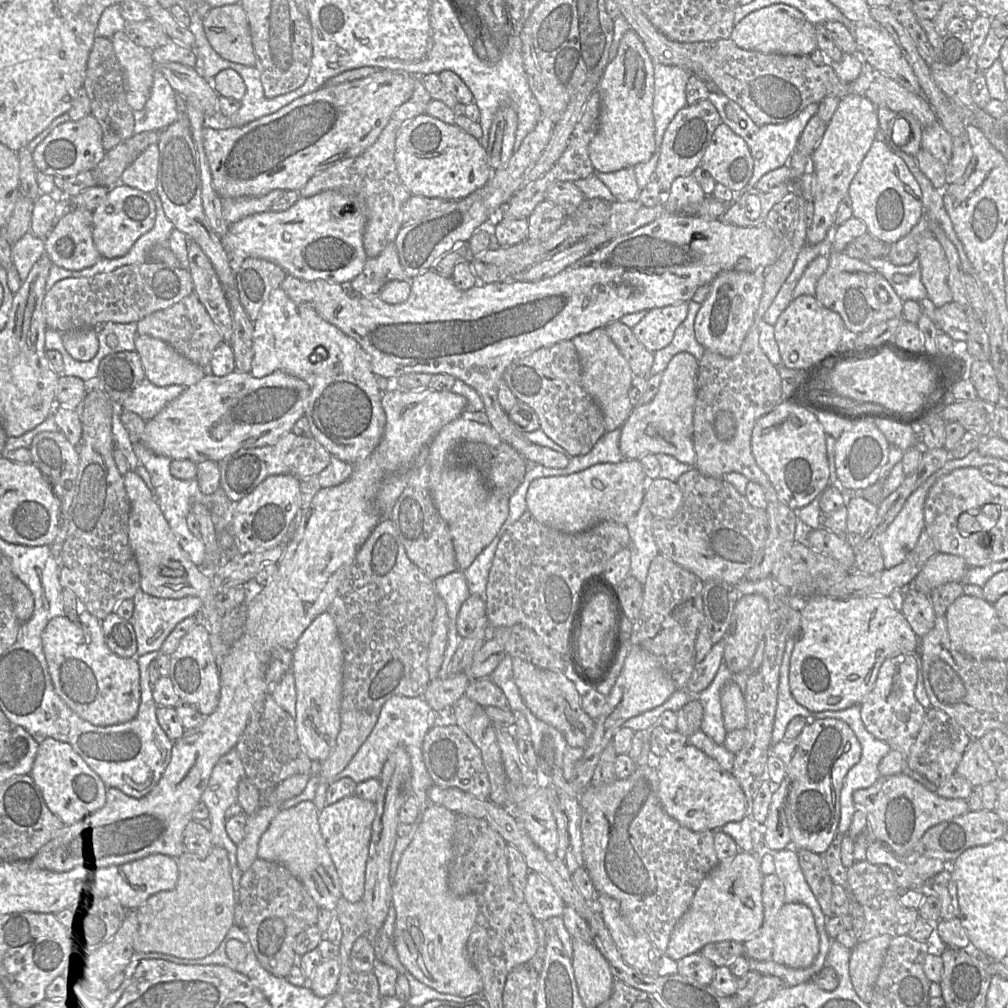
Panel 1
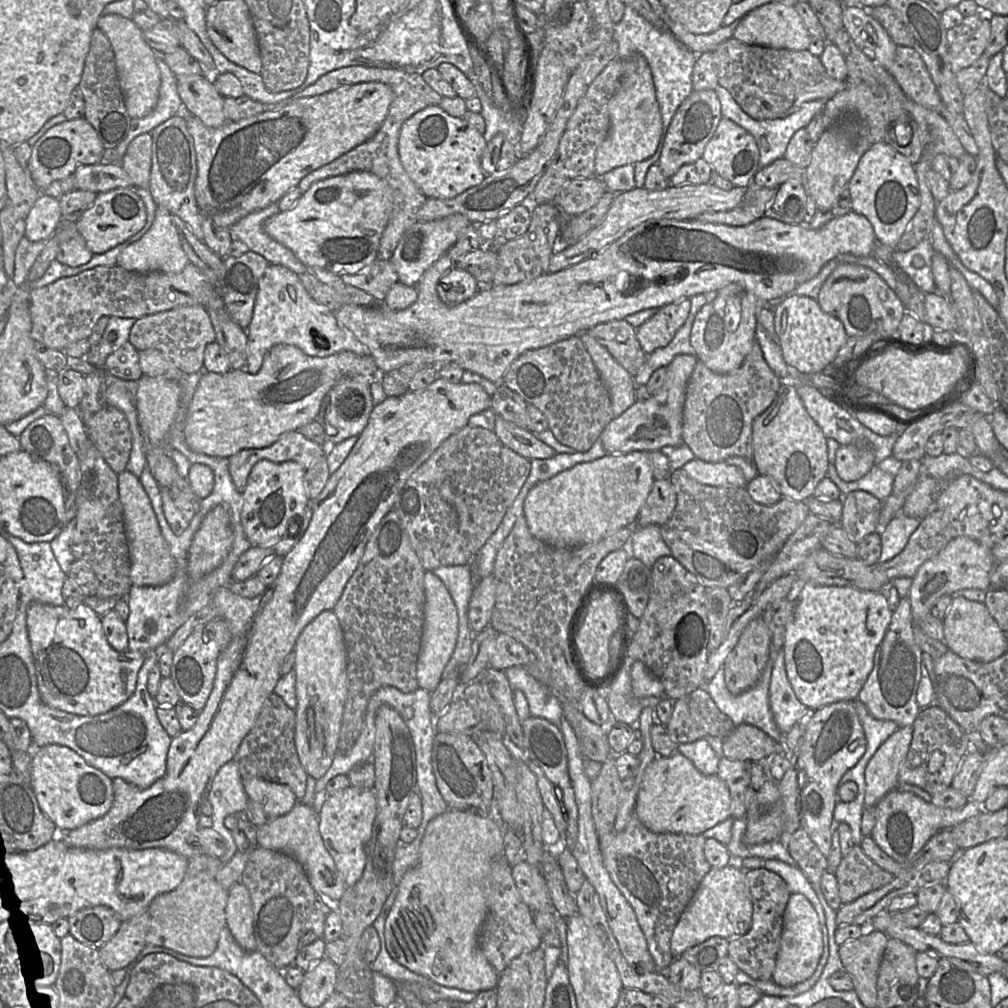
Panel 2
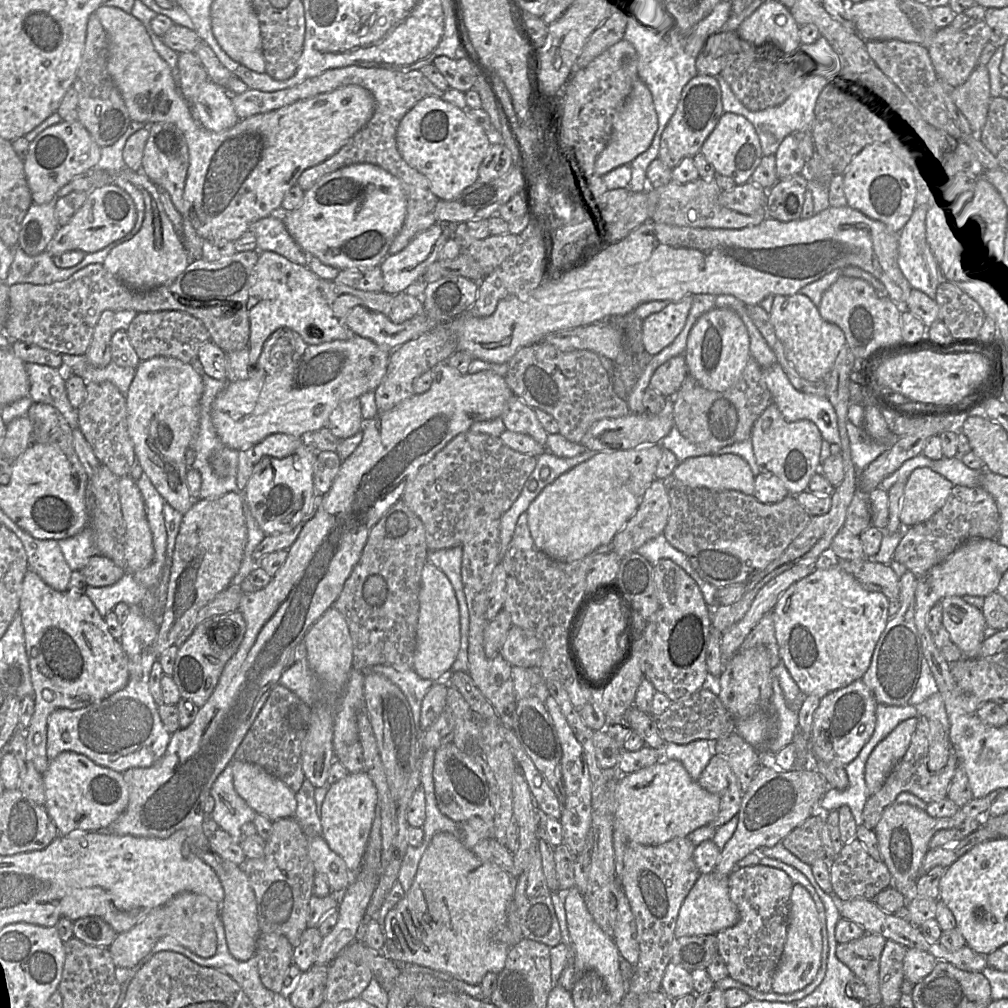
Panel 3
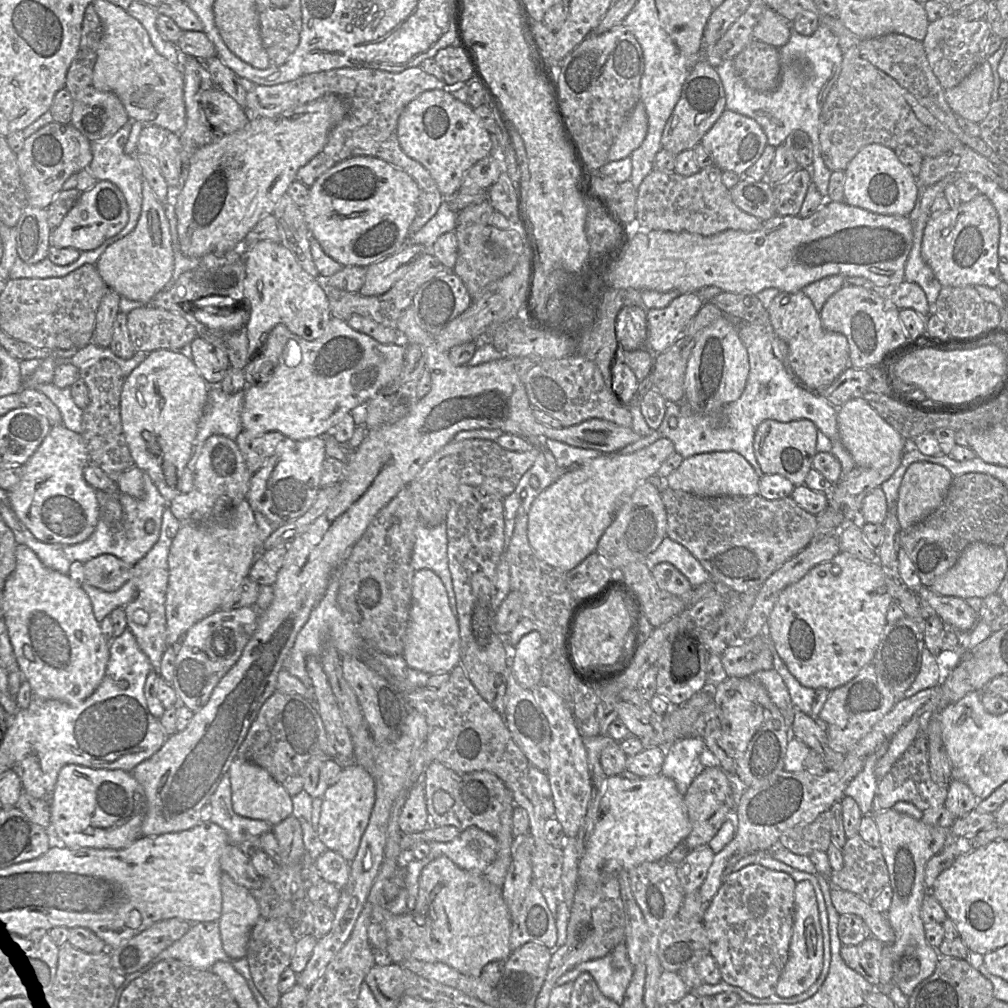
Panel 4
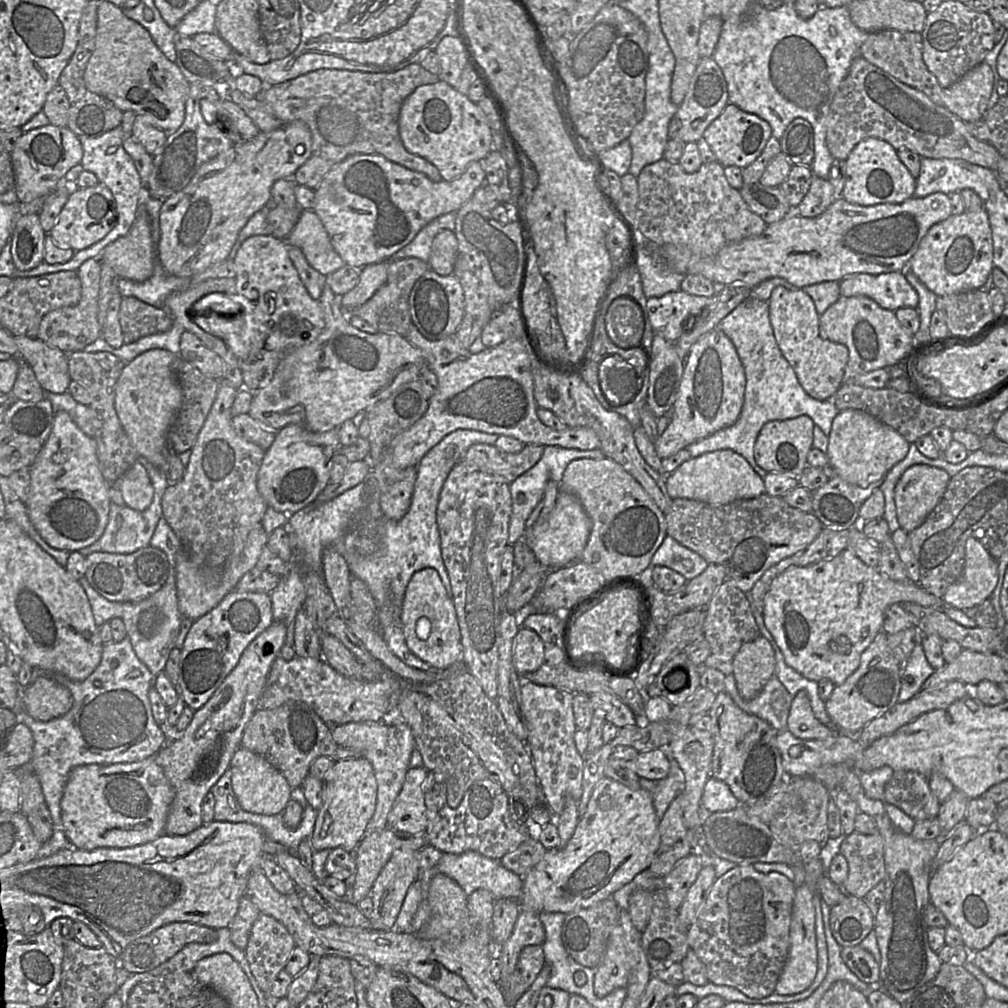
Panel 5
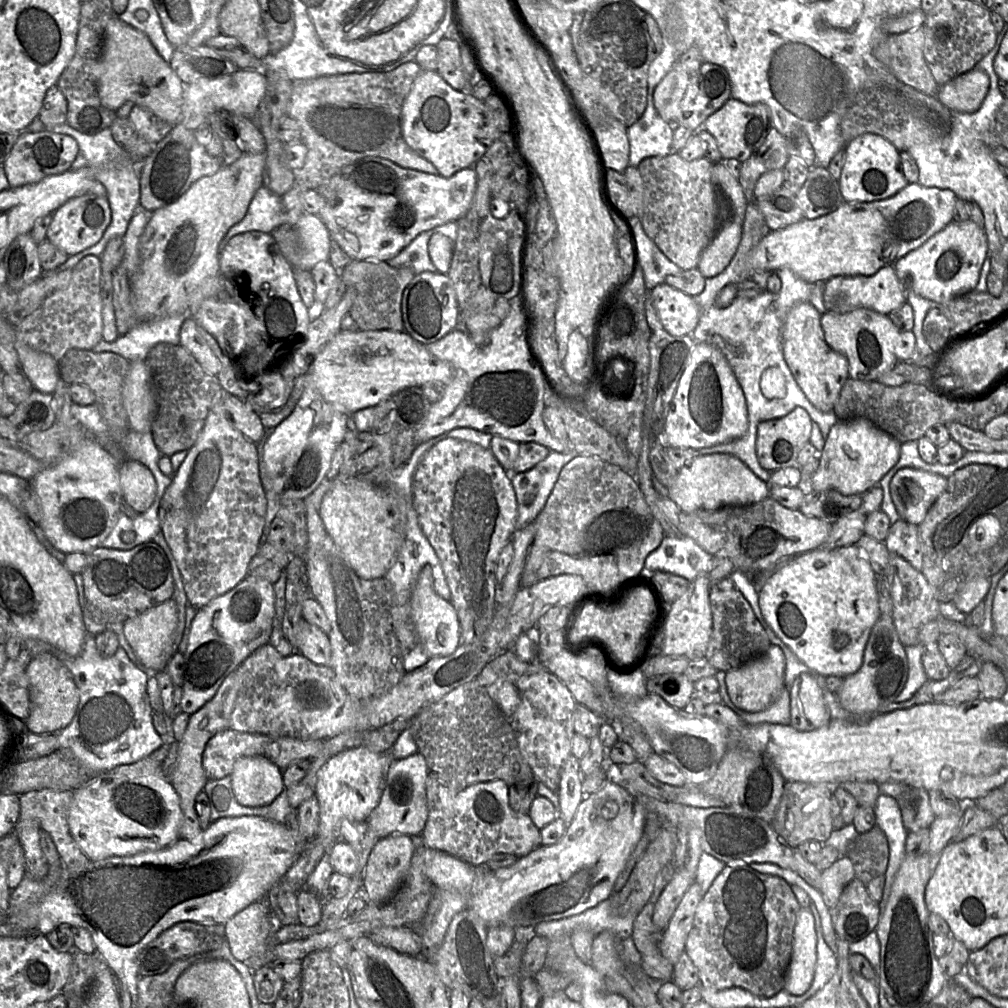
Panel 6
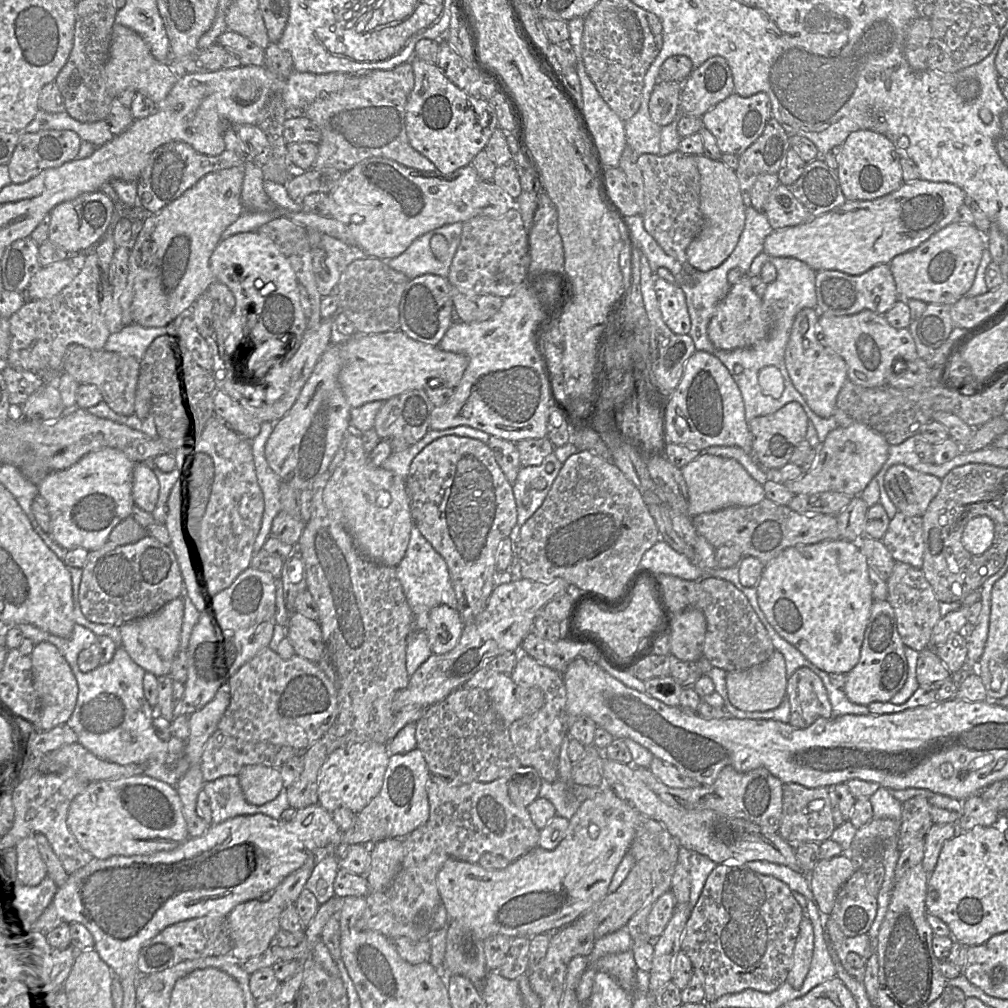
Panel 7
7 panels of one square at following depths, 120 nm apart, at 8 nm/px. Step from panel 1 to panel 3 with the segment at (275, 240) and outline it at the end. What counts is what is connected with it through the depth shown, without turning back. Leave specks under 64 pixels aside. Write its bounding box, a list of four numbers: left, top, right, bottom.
[283,164,407,270]

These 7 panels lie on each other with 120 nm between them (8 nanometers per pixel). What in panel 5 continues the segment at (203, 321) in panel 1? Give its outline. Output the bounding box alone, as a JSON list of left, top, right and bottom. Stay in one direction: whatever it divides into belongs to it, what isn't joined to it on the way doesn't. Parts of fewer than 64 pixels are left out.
[119,297,174,344]

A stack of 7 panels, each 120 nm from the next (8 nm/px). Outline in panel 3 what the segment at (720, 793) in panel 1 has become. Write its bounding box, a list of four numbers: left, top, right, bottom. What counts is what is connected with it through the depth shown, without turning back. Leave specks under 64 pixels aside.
[614,760,720,846]

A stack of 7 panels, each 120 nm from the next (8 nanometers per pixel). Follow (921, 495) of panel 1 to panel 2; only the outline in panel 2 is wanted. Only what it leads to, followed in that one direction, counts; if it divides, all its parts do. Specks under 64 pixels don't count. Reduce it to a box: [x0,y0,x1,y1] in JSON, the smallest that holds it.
[878,513,923,563]

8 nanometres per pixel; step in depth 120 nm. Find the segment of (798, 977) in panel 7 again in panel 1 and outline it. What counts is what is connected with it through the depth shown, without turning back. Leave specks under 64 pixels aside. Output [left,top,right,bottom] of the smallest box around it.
[772,904,820,969]

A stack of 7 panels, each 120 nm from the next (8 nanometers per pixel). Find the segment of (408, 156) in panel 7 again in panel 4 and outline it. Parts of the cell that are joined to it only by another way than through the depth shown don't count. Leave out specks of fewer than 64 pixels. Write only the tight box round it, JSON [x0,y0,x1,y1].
[246,66,449,236]

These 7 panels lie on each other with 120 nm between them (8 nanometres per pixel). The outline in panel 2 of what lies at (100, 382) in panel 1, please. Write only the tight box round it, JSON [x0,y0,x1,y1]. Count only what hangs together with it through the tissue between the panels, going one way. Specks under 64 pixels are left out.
[104,341,143,380]

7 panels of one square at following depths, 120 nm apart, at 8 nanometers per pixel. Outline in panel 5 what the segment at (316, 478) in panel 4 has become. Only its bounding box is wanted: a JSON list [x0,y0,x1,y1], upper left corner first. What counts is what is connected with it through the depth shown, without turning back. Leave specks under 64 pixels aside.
[257,424,340,515]

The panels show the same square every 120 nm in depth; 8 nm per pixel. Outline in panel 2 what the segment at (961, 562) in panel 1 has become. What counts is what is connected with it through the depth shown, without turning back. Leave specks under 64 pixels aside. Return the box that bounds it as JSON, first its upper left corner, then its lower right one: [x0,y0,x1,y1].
[908,537,994,626]

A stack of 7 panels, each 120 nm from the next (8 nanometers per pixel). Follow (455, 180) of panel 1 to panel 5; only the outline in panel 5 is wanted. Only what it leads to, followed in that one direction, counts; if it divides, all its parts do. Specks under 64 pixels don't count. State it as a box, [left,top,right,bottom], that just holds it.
[399,79,493,181]

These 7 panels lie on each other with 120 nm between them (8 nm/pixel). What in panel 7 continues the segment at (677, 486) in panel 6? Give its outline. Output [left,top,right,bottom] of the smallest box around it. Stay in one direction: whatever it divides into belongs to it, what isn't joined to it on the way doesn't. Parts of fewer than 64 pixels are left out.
[681,453,766,517]

